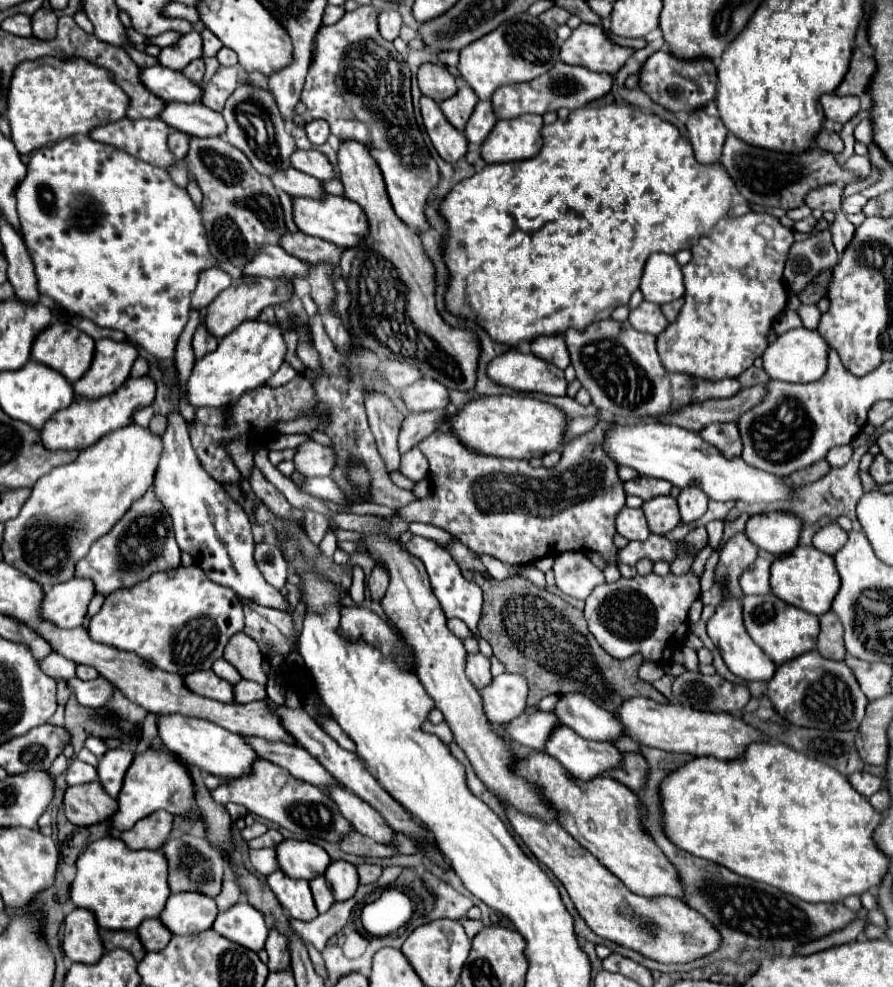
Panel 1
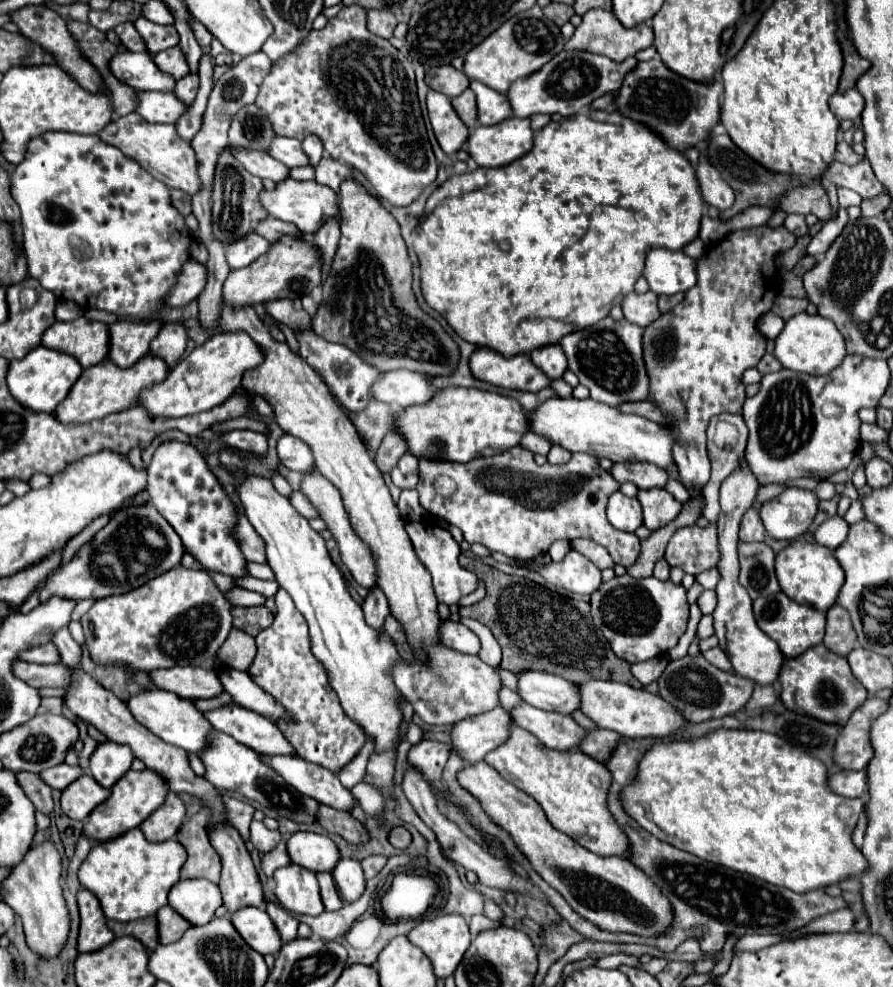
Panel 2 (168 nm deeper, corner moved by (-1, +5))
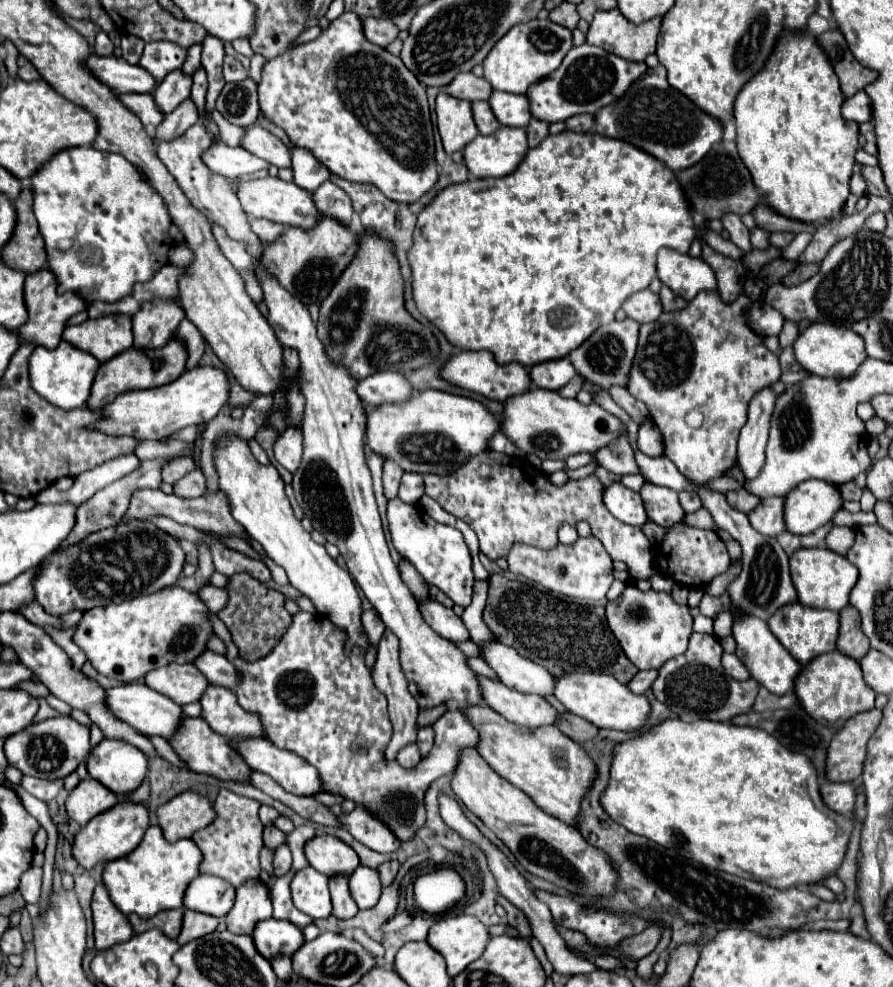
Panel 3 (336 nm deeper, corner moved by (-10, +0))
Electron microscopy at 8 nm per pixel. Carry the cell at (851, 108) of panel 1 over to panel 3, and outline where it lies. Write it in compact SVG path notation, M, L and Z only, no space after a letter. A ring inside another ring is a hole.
M864 90L856 92L856 96L846 98L842 104L842 116L852 122L870 122L872 120L872 106L868 94Z

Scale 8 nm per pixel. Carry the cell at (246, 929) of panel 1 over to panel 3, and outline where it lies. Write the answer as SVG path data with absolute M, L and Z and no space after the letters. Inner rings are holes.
M276 918L260 920L254 926L252 938L258 952L268 960L272 960L274 956L292 956L292 952L296 952L296 948L304 944L300 928Z

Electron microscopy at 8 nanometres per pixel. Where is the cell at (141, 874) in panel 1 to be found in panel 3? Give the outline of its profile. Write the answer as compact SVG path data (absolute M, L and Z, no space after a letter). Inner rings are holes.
M150 826L144 840L130 854L104 866L102 882L110 894L110 900L124 916L136 912L140 918L152 918L162 910L182 906L186 886L198 876L200 860L202 852L190 838L170 844L162 838L162 830L158 826Z

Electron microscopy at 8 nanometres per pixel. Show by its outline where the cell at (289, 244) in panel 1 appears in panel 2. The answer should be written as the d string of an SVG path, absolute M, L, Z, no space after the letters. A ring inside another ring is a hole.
M275 217L263 219L263 223L259 223L253 231L259 233L259 235L263 235L269 243L277 241L281 235L295 235L295 237L301 237L301 233L297 231L297 227L293 227L291 223L283 223L281 219L275 219Z

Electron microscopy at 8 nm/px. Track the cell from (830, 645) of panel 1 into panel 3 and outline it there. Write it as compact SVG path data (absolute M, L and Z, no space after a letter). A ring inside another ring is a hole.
M846 606L840 610L840 634L838 634L838 650L850 658L860 660L868 650L868 638L860 628L860 616L856 608Z

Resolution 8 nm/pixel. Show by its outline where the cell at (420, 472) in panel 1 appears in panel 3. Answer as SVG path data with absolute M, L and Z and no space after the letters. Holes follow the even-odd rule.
M404 472L402 482L400 482L400 490L398 490L398 498L408 502L408 504L416 504L424 494L424 480L422 474L416 472Z

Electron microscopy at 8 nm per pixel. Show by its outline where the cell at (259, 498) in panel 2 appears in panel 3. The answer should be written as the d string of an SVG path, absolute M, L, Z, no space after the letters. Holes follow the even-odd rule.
M226 438L220 448L216 450L216 458L214 458L214 464L216 464L216 470L220 474L220 490L228 494L228 500L230 500L230 508L232 508L232 516L246 528L246 532L264 548L264 552L276 562L280 564L286 574L288 574L288 580L290 584L302 592L306 598L310 598L310 602L314 604L316 612L324 618L328 618L340 632L346 634L346 642L344 642L344 650L346 654L352 654L352 648L358 648L362 654L368 652L368 634L362 626L362 600L358 596L358 590L356 590L356 584L350 576L348 570L340 568L336 564L334 558L330 558L330 554L326 552L326 548L322 544L316 544L310 536L310 532L306 532L302 528L302 522L294 516L292 512L292 506L286 498L286 492L284 492L284 482L278 474L278 470L274 466L262 466L250 452L250 446L248 442L240 440L240 438Z

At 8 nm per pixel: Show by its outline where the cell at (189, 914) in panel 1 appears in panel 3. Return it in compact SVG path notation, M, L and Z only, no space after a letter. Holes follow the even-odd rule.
M198 876L186 888L184 906L208 916L224 918L234 904L234 886L218 876Z

